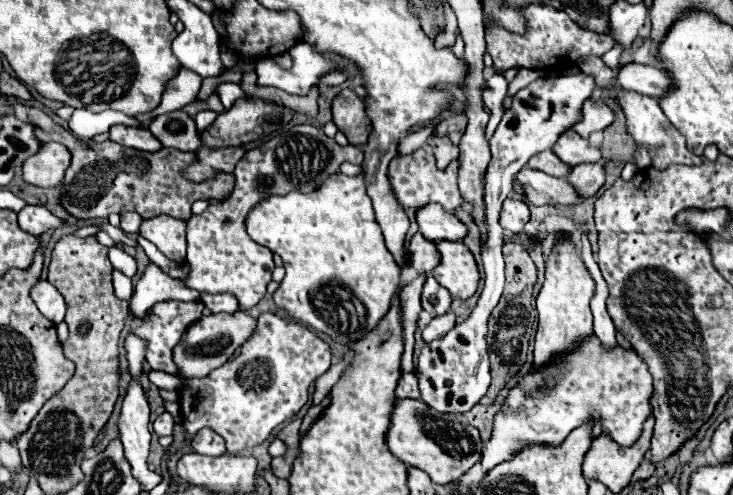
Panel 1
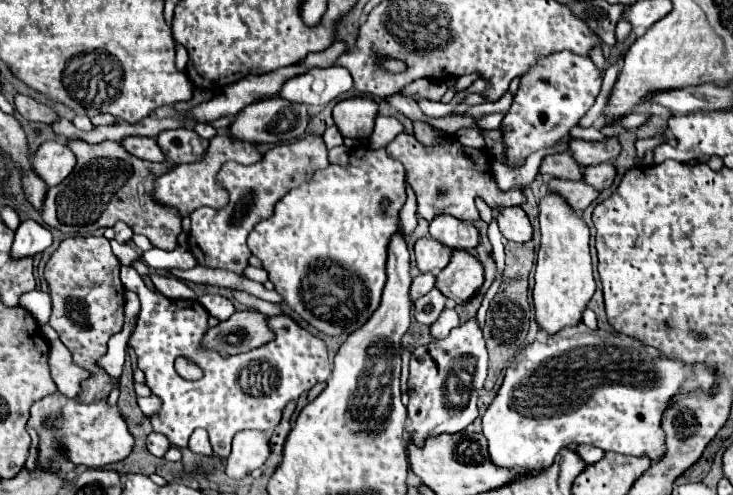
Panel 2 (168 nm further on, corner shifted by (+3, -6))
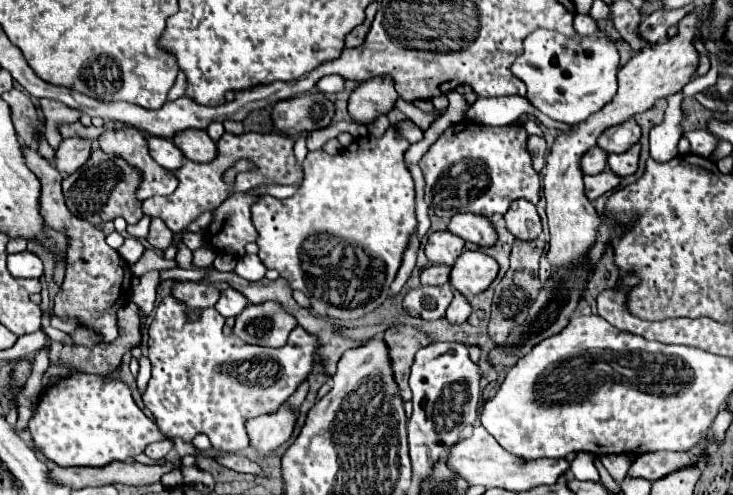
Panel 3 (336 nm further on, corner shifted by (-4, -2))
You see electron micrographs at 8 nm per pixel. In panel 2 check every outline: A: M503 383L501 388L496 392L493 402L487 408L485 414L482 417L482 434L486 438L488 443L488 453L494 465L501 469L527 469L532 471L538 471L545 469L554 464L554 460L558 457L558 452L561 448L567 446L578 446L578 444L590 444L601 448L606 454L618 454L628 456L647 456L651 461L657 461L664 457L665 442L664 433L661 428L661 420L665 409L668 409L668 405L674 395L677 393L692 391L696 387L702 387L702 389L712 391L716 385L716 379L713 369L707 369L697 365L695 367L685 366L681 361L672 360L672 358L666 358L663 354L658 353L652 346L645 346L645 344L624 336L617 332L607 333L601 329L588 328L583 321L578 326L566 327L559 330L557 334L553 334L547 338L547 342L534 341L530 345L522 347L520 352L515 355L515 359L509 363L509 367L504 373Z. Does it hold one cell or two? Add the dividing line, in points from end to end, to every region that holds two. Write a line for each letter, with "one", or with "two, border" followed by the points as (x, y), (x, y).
A: one

